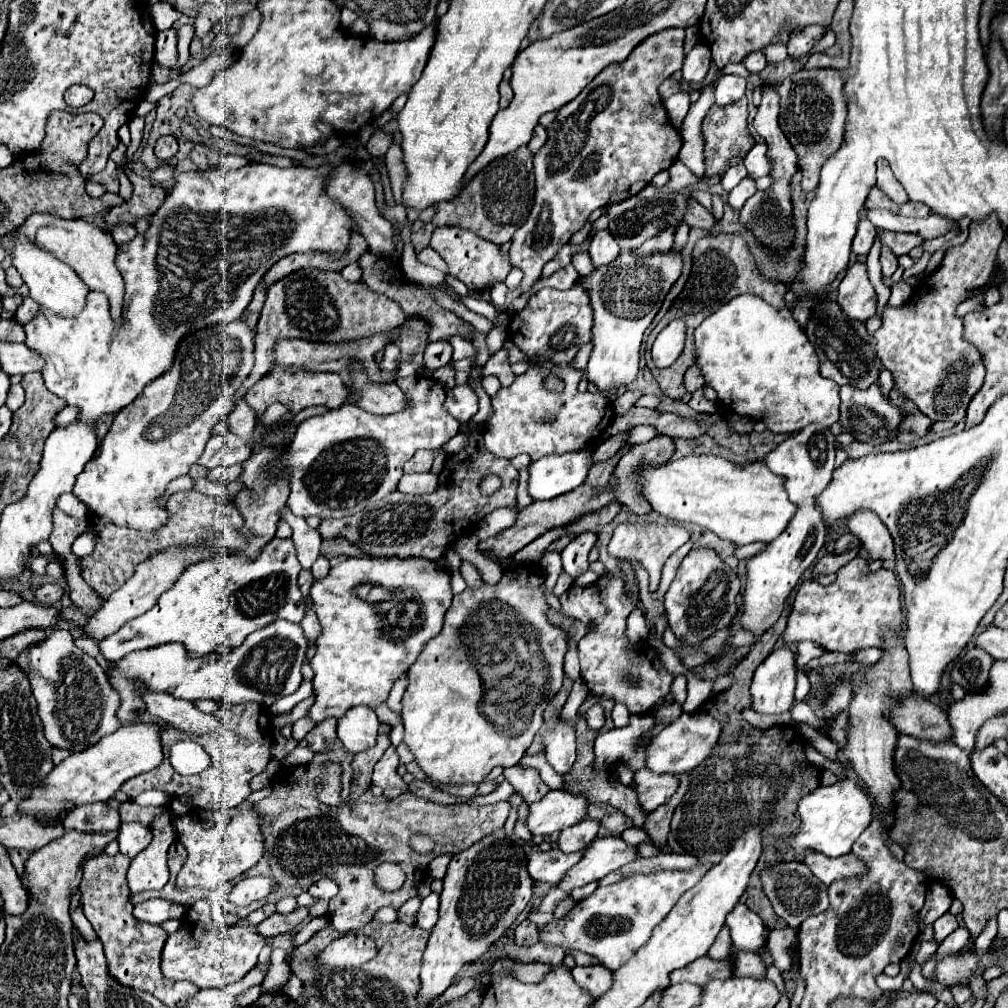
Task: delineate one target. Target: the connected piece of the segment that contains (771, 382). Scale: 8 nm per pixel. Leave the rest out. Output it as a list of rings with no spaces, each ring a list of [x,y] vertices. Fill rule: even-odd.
[[[740,295],[740,297],[734,297],[730,303],[722,305],[716,313],[712,313],[708,319],[704,319],[700,323],[700,327],[694,331],[694,339],[696,339],[696,355],[698,355],[698,361],[696,365],[702,369],[702,375],[706,379],[706,383],[718,393],[718,399],[720,403],[724,403],[726,407],[732,407],[734,413],[738,415],[744,415],[744,417],[752,417],[756,421],[762,421],[767,425],[768,431],[772,433],[796,433],[796,431],[790,431],[790,429],[802,429],[810,423],[820,423],[820,425],[826,425],[830,427],[832,423],[838,421],[840,417],[840,397],[838,397],[838,385],[830,379],[824,379],[820,373],[818,373],[818,355],[814,353],[814,345],[810,345],[810,341],[806,339],[802,327],[794,321],[794,315],[790,313],[788,307],[784,309],[774,309],[772,305],[768,305],[764,299],[756,297],[756,295]]]

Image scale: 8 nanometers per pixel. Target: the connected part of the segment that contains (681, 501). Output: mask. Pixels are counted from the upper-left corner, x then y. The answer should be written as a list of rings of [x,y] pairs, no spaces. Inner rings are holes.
[[[690,455],[656,467],[644,465],[638,485],[640,495],[662,517],[706,527],[734,545],[772,541],[786,529],[796,511],[784,489],[784,479],[758,461],[738,465],[716,455]]]

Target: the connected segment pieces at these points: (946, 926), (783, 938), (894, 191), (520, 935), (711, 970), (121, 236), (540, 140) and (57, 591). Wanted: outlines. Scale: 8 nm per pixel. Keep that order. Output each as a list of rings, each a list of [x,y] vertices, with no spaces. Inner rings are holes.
[[[946,913],[946,915],[942,915],[940,919],[934,921],[934,931],[936,931],[936,941],[938,943],[942,943],[956,929],[958,929],[958,921],[952,913]]]
[[[791,927],[773,930],[769,934],[767,947],[773,958],[773,965],[779,969],[780,973],[789,971],[792,966],[790,947],[796,934],[797,931]]]
[[[878,163],[878,171],[876,171],[876,177],[878,177],[878,183],[876,183],[876,187],[878,189],[882,189],[894,203],[898,203],[898,205],[902,205],[902,203],[906,203],[908,201],[908,195],[906,195],[906,191],[902,189],[902,185],[896,181],[896,177],[894,177],[894,173],[892,173],[892,169],[890,169],[890,165],[888,163]]]
[[[524,919],[524,921],[516,927],[514,937],[516,937],[516,943],[518,943],[518,945],[526,945],[526,947],[530,947],[530,945],[538,943],[538,933],[540,933],[540,929],[538,929],[532,921]]]
[[[704,955],[698,961],[686,965],[684,969],[674,971],[670,975],[670,979],[672,979],[672,983],[688,981],[688,983],[694,983],[694,985],[704,987],[706,983],[710,983],[714,979],[730,979],[732,977],[732,971],[734,971],[732,957],[726,957],[722,961],[714,961],[708,955]]]
[[[118,223],[112,227],[110,233],[112,233],[112,239],[116,241],[116,245],[124,245],[126,241],[132,241],[136,237],[136,229],[130,223]]]
[[[536,125],[536,127],[534,127],[534,135],[532,135],[530,143],[528,143],[528,149],[530,149],[532,153],[536,153],[536,151],[544,145],[544,141],[546,141],[546,129],[544,129],[542,125]]]
[[[46,583],[46,585],[42,585],[36,591],[36,599],[42,605],[56,605],[56,603],[60,603],[62,595],[64,595],[64,587],[58,585],[58,583]]]

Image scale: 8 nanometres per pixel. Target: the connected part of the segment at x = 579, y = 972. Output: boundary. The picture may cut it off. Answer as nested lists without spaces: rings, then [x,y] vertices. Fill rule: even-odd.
[[[604,965],[574,967],[572,975],[580,987],[594,987],[594,997],[604,995],[606,989],[610,989],[612,985],[612,973]]]

